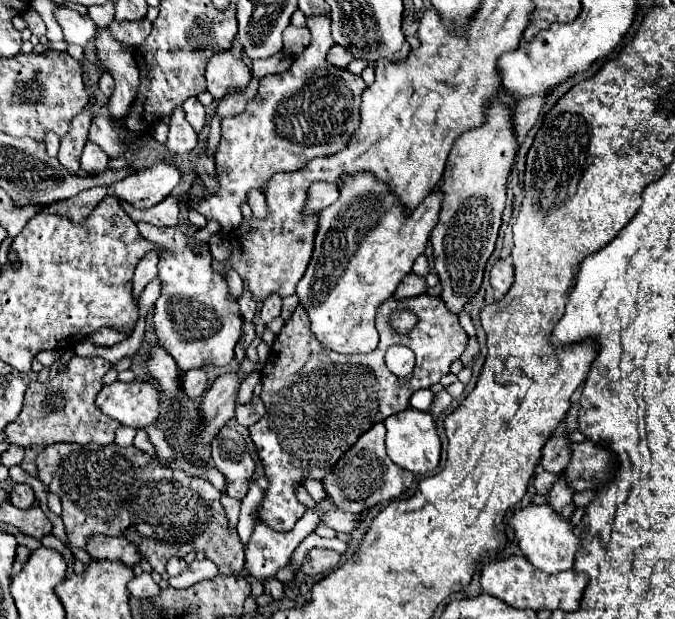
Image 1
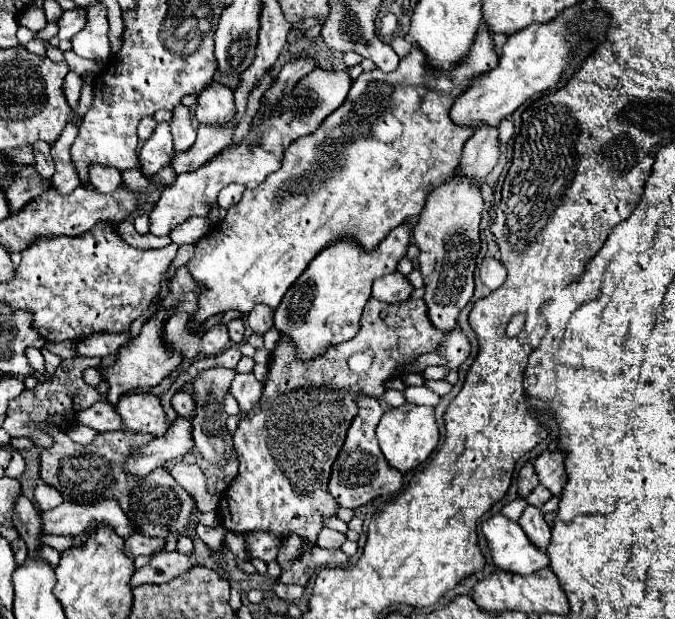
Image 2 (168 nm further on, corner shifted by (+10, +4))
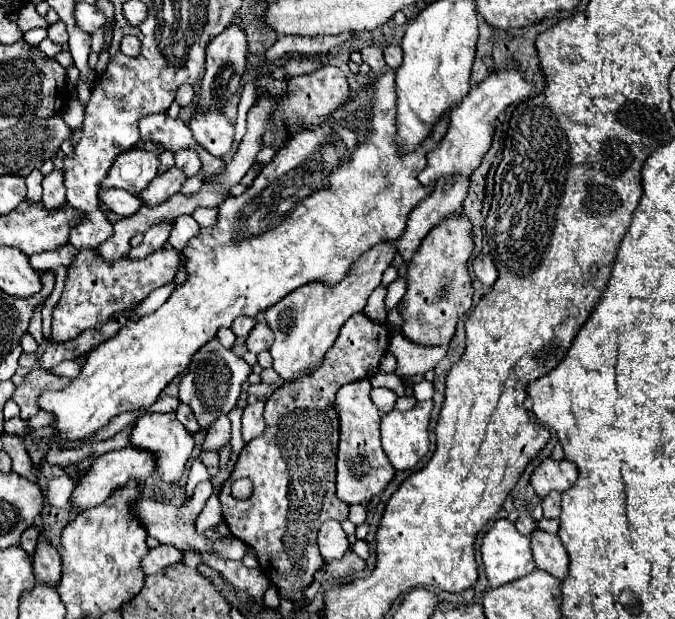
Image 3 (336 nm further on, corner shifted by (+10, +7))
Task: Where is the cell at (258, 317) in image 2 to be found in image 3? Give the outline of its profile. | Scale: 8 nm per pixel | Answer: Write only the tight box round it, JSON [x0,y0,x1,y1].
[245,320,273,354]

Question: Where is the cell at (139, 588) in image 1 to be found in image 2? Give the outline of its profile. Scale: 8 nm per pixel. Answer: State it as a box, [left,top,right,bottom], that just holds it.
[131,551,193,587]

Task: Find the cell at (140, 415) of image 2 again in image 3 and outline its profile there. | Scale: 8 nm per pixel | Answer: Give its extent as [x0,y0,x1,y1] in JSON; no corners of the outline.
[131,412,195,484]

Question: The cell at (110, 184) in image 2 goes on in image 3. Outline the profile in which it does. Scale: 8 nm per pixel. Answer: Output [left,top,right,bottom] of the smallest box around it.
[101,188,141,218]

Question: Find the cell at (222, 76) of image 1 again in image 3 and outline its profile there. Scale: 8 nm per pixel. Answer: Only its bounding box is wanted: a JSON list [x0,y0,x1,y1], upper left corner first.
[189,112,233,158]

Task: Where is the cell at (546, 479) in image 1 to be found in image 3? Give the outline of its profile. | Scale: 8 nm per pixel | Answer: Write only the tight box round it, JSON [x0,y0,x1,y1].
[541,492,561,518]

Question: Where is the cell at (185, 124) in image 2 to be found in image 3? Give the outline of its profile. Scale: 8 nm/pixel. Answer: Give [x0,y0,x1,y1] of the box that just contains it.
[175,150,201,178]

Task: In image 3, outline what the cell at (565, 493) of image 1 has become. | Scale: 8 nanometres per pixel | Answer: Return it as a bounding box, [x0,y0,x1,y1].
[531,528,569,582]

